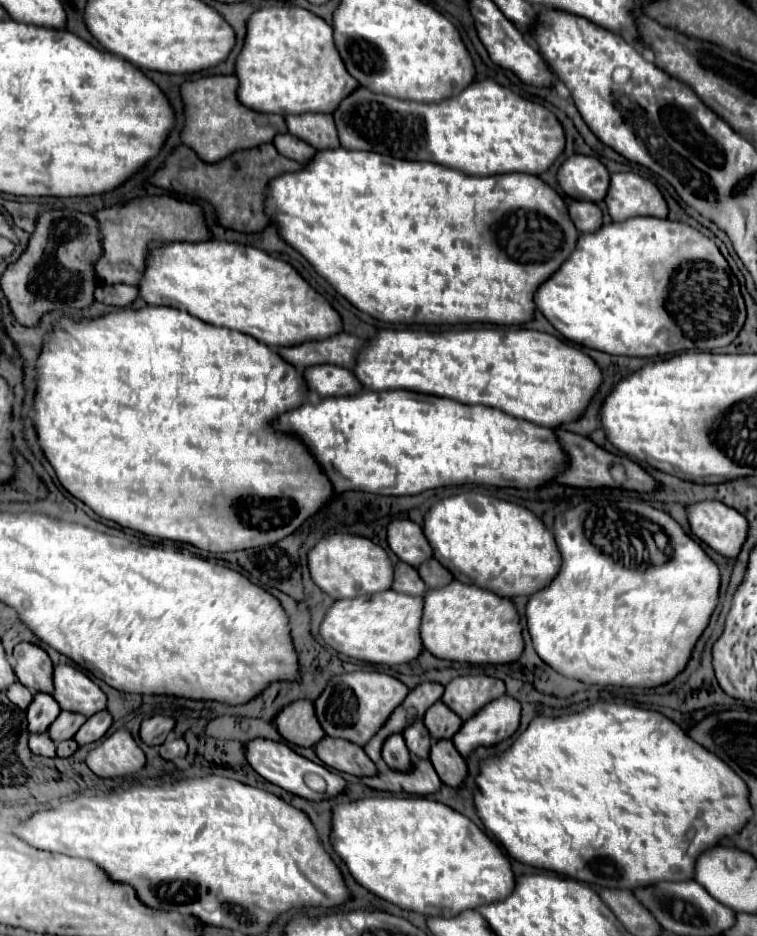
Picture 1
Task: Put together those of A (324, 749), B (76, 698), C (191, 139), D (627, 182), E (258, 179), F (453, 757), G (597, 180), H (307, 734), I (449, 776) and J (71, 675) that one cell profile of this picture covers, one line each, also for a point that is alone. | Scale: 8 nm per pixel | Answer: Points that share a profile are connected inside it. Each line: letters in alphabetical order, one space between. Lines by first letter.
A
B J
C
D
E
F I
G
H

